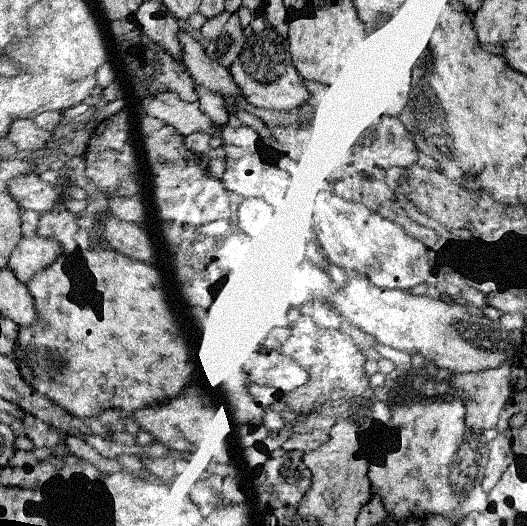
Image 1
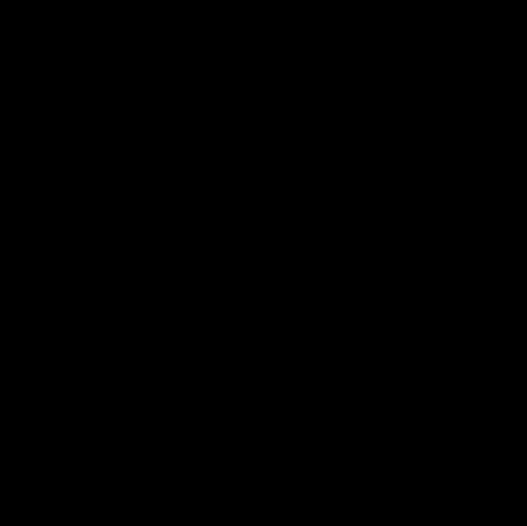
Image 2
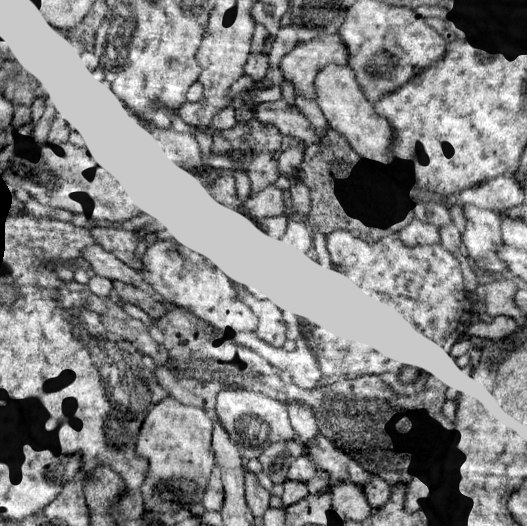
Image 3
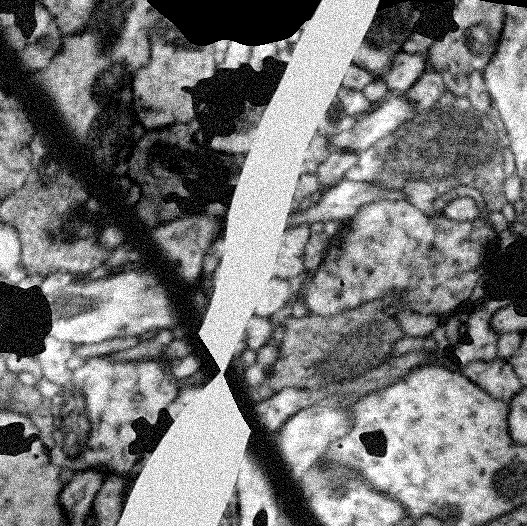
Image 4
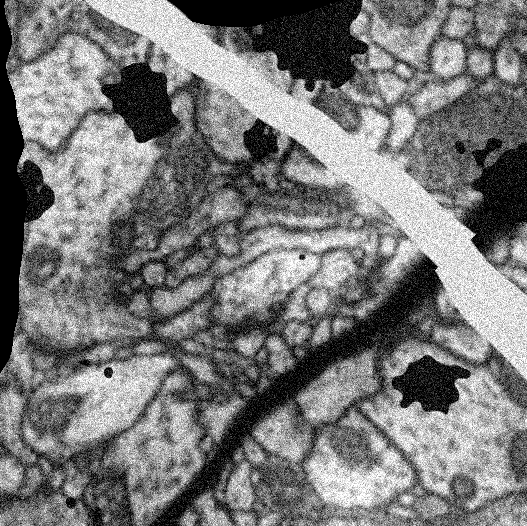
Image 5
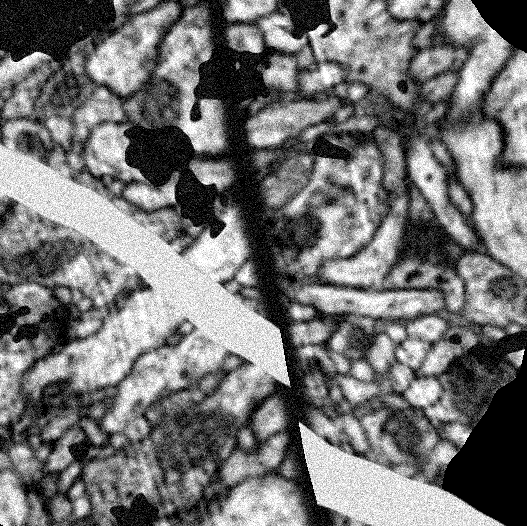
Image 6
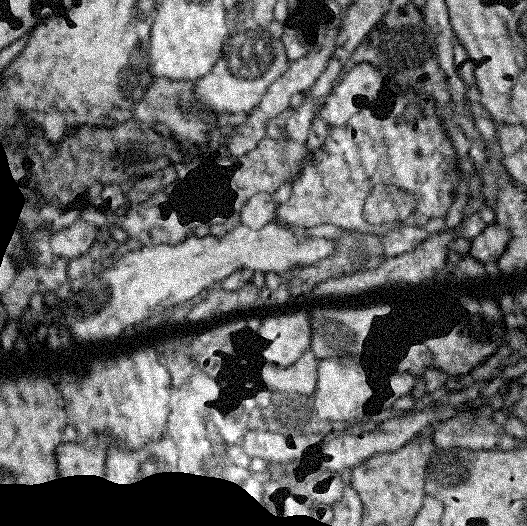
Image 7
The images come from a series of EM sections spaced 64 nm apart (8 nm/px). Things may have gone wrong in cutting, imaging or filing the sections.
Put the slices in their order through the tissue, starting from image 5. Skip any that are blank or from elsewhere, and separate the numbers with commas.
5, 3, 4, 1, 7, 6

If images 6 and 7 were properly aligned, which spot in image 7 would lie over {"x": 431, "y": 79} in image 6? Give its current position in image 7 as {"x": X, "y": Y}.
{"x": 523, "y": 149}

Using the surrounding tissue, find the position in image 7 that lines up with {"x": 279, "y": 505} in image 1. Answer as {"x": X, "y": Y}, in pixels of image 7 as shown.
{"x": 239, "y": 440}

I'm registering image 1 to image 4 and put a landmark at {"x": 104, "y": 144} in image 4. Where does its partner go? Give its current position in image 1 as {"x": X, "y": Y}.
{"x": 435, "y": 132}

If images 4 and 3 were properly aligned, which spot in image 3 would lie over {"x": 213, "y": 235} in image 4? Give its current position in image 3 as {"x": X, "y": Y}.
{"x": 239, "y": 312}

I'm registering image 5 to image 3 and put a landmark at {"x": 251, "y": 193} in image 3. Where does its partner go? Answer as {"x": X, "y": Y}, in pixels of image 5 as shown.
{"x": 273, "y": 345}

